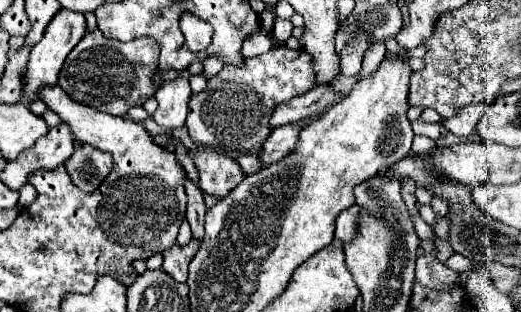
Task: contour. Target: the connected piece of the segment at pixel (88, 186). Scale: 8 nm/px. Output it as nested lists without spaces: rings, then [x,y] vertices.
[[[77,142],[75,152],[71,154],[71,160],[67,160],[63,166],[67,168],[73,184],[79,190],[91,194],[111,172],[113,160],[111,160],[111,154],[101,152],[91,144]]]

